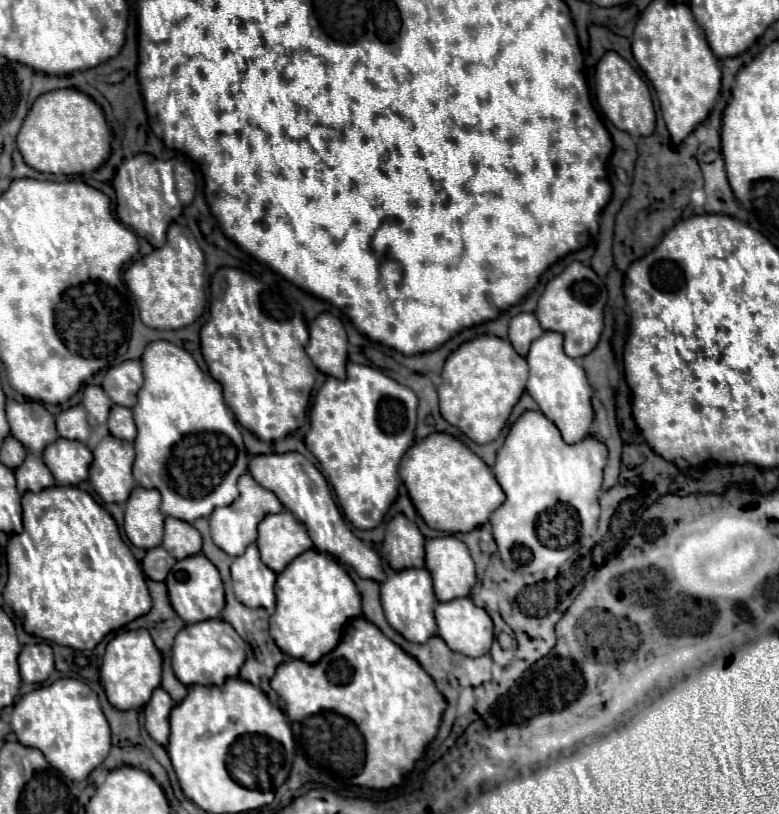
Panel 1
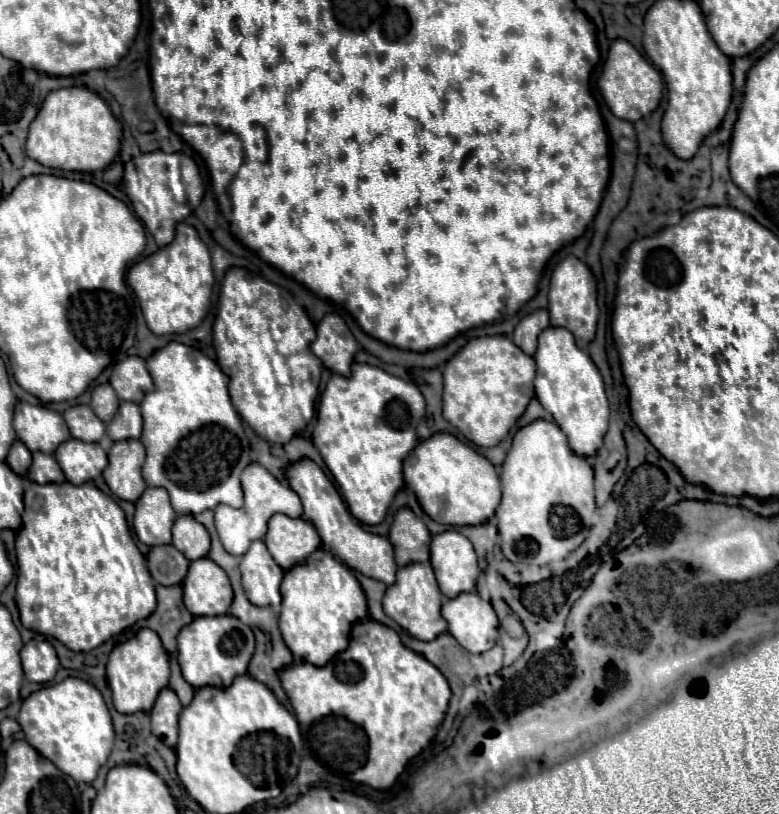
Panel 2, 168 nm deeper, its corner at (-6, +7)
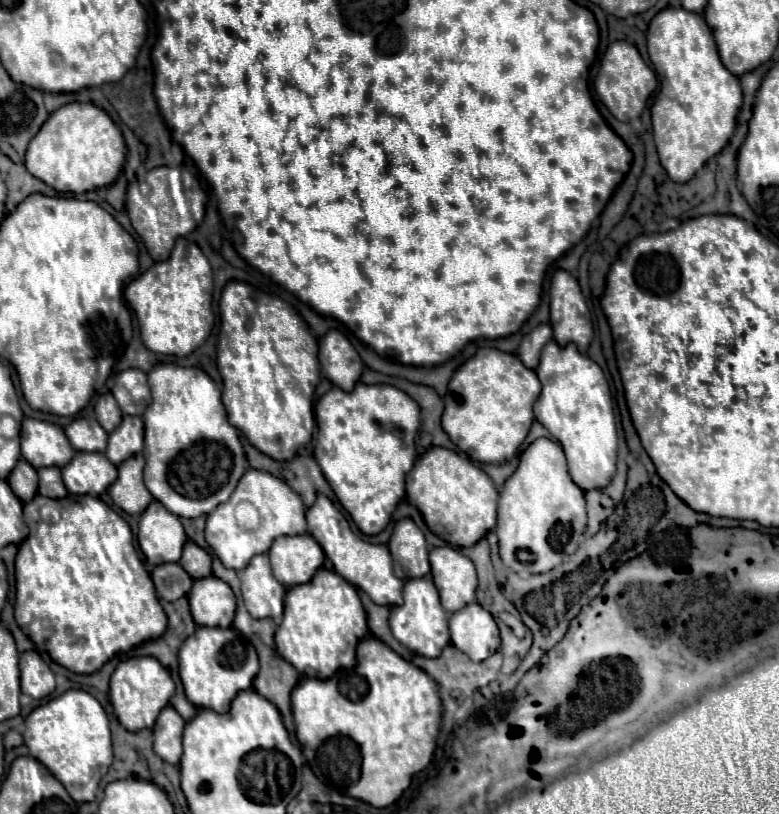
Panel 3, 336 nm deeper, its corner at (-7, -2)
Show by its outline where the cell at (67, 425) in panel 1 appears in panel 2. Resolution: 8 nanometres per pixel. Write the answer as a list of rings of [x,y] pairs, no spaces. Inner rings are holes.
[[[73,405],[63,413],[63,419],[71,431],[71,437],[81,441],[101,441],[105,435],[105,423],[93,415],[93,409],[89,405]]]

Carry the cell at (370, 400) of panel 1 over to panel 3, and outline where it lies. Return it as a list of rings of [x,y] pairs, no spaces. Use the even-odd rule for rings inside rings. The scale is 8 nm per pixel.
[[[358,382],[354,392],[342,392],[334,386],[316,404],[316,424],[318,436],[314,458],[320,464],[324,478],[328,480],[338,502],[352,516],[360,532],[368,536],[380,534],[388,526],[398,502],[405,498],[406,474],[414,466],[416,458],[414,438],[420,426],[418,404],[406,392],[388,384],[368,386]]]

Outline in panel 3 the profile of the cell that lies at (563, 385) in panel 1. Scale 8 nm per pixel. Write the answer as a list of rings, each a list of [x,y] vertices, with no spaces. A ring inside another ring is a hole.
[[[550,340],[542,350],[536,374],[542,382],[542,394],[534,404],[534,416],[560,442],[568,460],[570,478],[582,490],[604,490],[616,474],[618,436],[612,396],[602,368],[580,354],[574,344],[562,348]]]

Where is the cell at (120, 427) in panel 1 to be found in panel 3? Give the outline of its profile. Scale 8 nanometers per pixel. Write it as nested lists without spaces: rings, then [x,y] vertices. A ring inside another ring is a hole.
[[[124,416],[122,424],[110,434],[106,458],[112,464],[122,464],[134,454],[140,454],[144,446],[144,422],[140,416]]]

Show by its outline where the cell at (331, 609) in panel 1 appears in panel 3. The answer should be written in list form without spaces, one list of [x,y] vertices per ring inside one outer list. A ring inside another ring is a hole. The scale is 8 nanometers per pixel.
[[[320,568],[314,580],[286,592],[284,620],[276,630],[276,648],[300,676],[328,680],[340,668],[356,664],[356,646],[368,634],[366,612],[352,584]]]

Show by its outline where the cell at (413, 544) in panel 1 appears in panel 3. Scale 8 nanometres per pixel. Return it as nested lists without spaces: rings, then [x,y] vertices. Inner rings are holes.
[[[410,518],[396,522],[388,548],[394,560],[394,574],[400,580],[420,578],[430,572],[428,546],[424,534]]]

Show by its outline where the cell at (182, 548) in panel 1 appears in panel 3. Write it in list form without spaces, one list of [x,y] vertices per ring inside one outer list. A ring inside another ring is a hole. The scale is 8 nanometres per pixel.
[[[186,542],[186,548],[182,552],[182,560],[180,560],[182,568],[194,578],[206,578],[212,574],[212,560],[210,560],[210,554],[196,546],[194,542]]]

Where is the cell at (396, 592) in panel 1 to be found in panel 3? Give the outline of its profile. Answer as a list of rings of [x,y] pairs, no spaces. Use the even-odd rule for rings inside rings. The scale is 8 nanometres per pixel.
[[[430,578],[408,580],[404,584],[404,604],[392,608],[390,628],[398,642],[402,642],[408,650],[412,650],[420,656],[426,656],[426,658],[438,658],[442,648],[450,644],[448,614],[442,608],[442,604],[438,600],[438,590],[434,588],[434,582]]]

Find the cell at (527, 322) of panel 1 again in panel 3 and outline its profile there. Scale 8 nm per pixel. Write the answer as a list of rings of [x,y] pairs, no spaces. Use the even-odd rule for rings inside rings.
[[[540,324],[530,334],[526,334],[520,342],[520,348],[518,348],[518,358],[522,360],[522,364],[526,364],[526,368],[530,368],[530,370],[536,370],[538,360],[540,360],[540,352],[542,352],[544,344],[550,340],[552,340],[550,324]]]

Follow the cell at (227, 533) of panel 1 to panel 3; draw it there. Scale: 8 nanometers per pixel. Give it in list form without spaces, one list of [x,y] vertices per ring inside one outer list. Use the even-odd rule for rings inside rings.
[[[248,468],[244,472],[242,480],[238,482],[236,490],[232,492],[230,500],[224,502],[224,504],[220,504],[214,512],[210,512],[206,516],[204,538],[206,538],[208,546],[214,550],[214,554],[220,558],[220,562],[226,568],[242,570],[252,560],[252,556],[268,552],[270,544],[278,536],[296,536],[296,534],[304,534],[304,532],[306,532],[306,516],[304,516],[302,498],[284,480],[272,476],[270,472]],[[240,502],[250,502],[258,510],[258,516],[260,516],[258,528],[244,530],[238,524],[234,510],[236,510],[236,506]]]

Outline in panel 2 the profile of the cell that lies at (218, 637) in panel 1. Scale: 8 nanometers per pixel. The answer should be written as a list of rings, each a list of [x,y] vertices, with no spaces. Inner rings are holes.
[[[233,615],[195,617],[195,621],[179,631],[177,645],[179,665],[187,683],[191,683],[195,689],[205,685],[229,687],[237,675],[247,673],[247,665],[255,649],[255,637],[253,631]]]

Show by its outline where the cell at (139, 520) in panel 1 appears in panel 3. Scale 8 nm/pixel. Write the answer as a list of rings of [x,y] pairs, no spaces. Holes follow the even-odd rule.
[[[156,500],[150,502],[140,518],[138,544],[150,566],[178,562],[186,544],[186,534],[180,518],[168,512]]]

